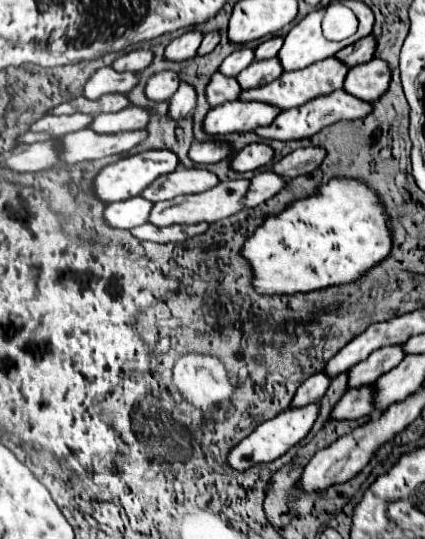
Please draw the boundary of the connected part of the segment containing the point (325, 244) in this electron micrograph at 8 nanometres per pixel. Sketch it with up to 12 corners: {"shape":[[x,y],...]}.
{"shape":[[354,179],[268,217],[242,247],[258,293],[356,281],[390,251]]}

